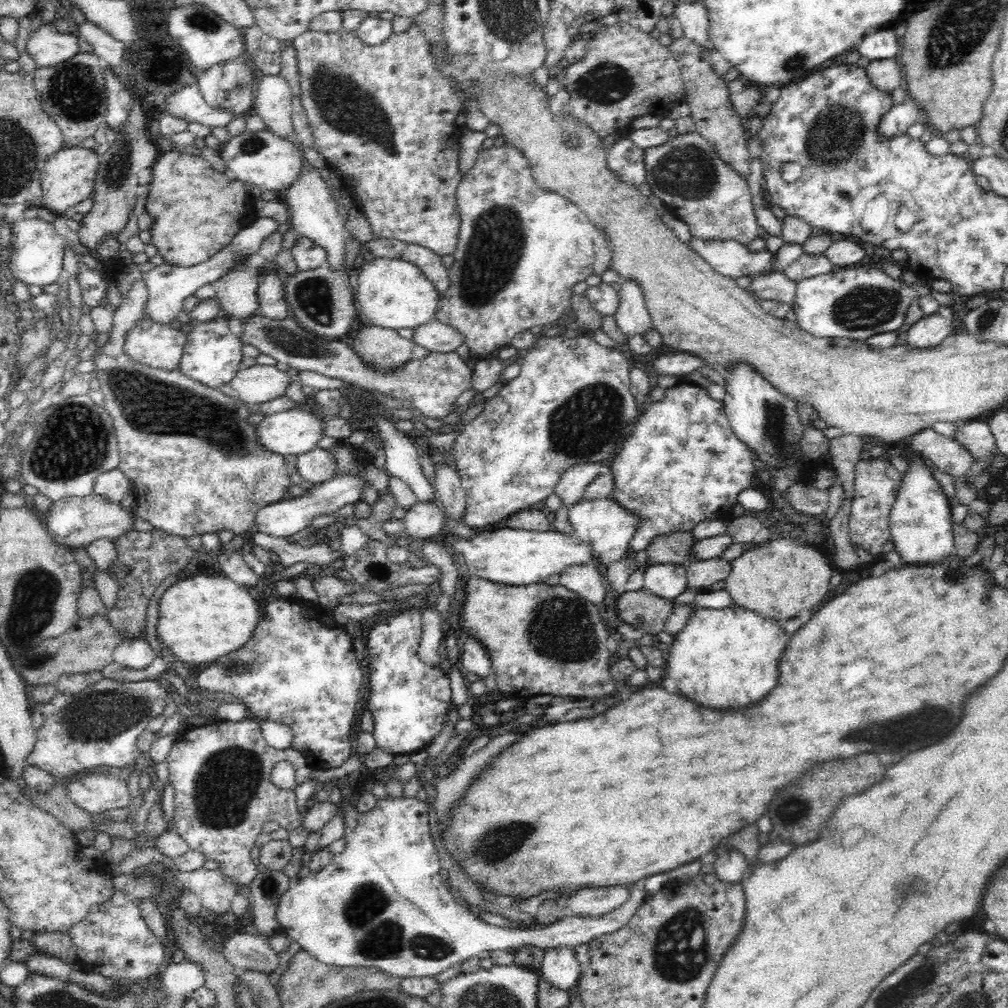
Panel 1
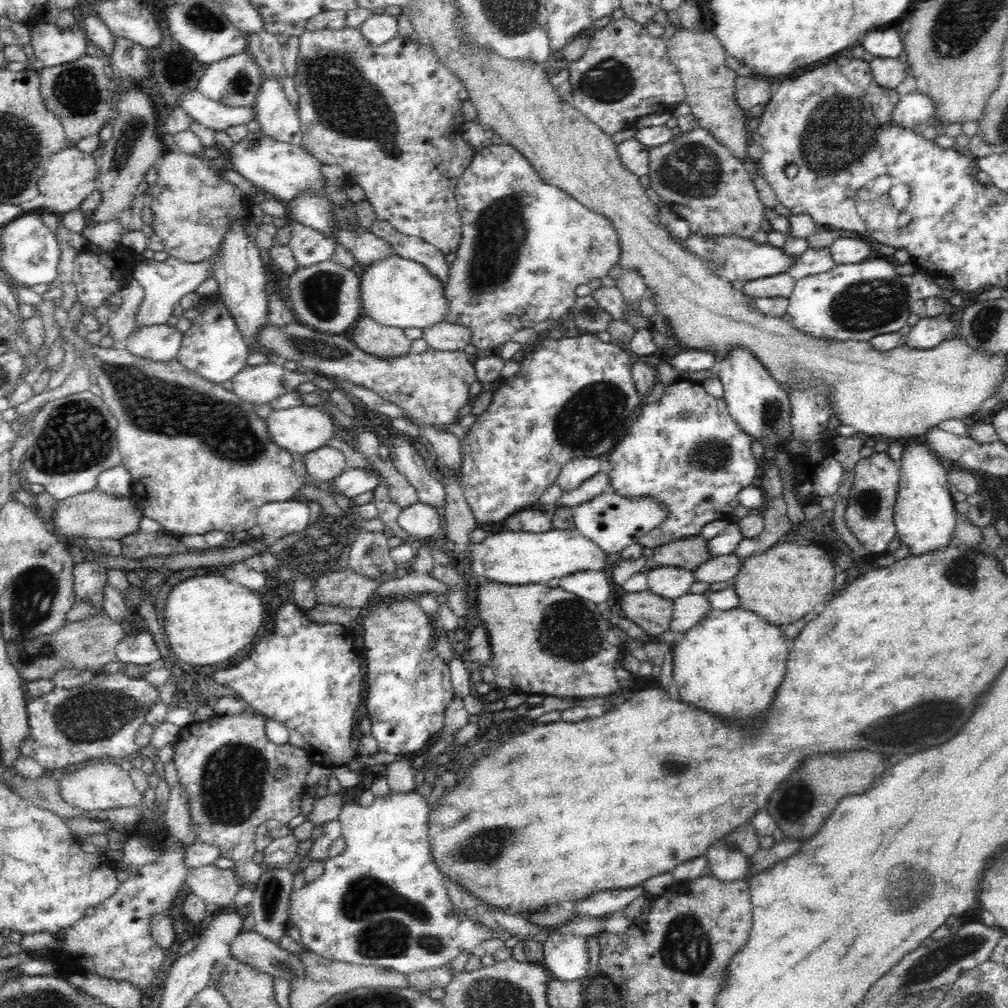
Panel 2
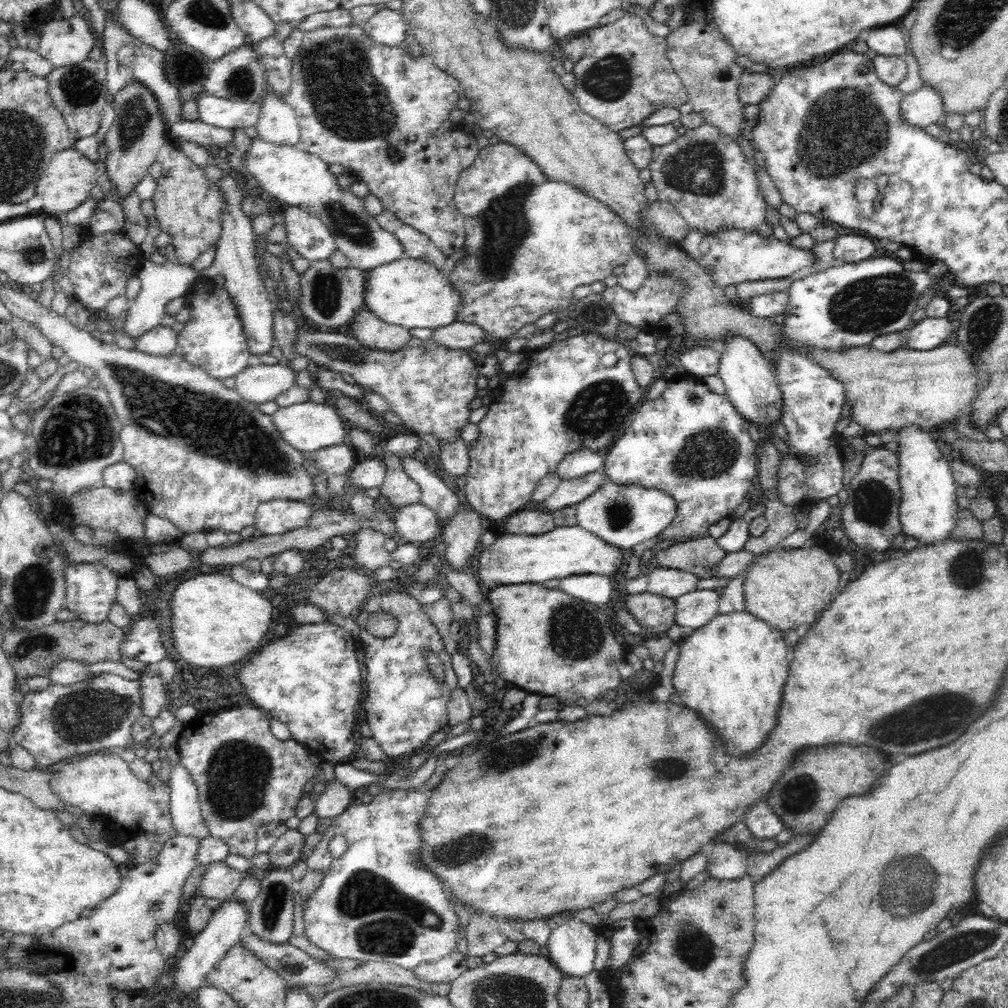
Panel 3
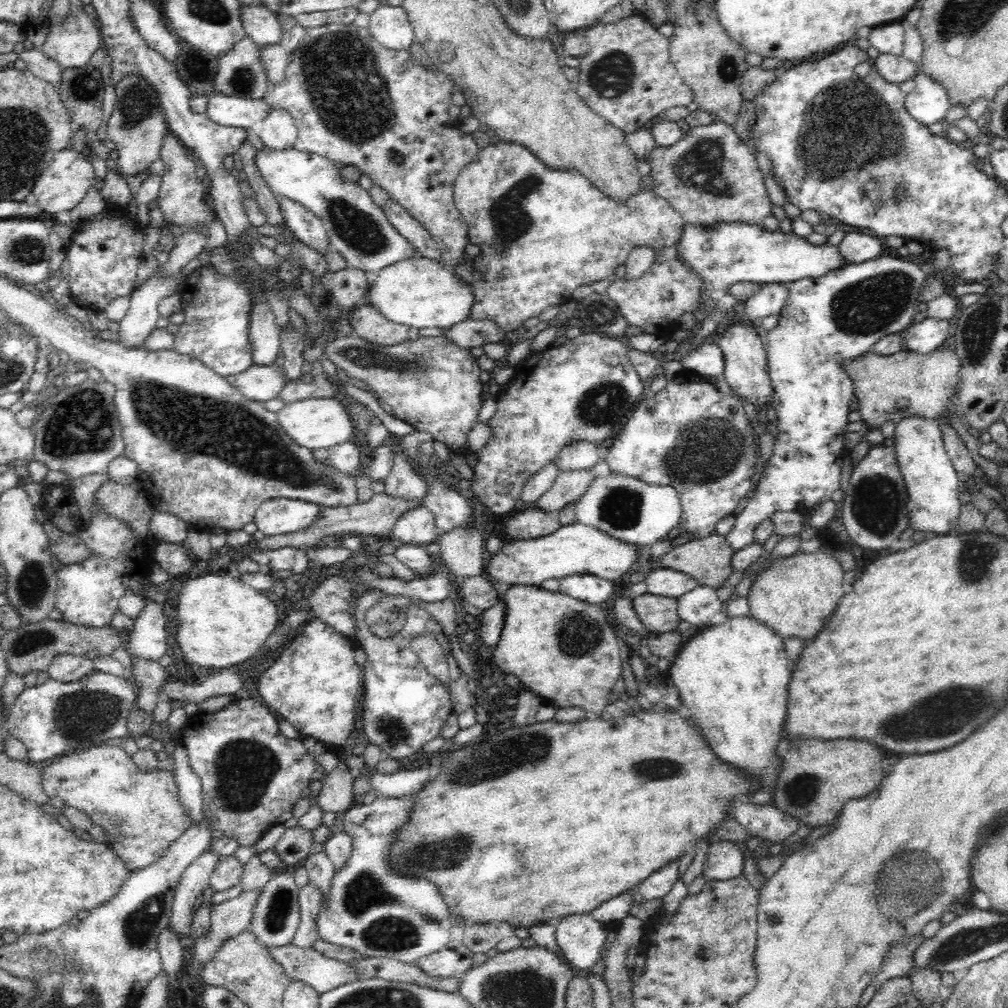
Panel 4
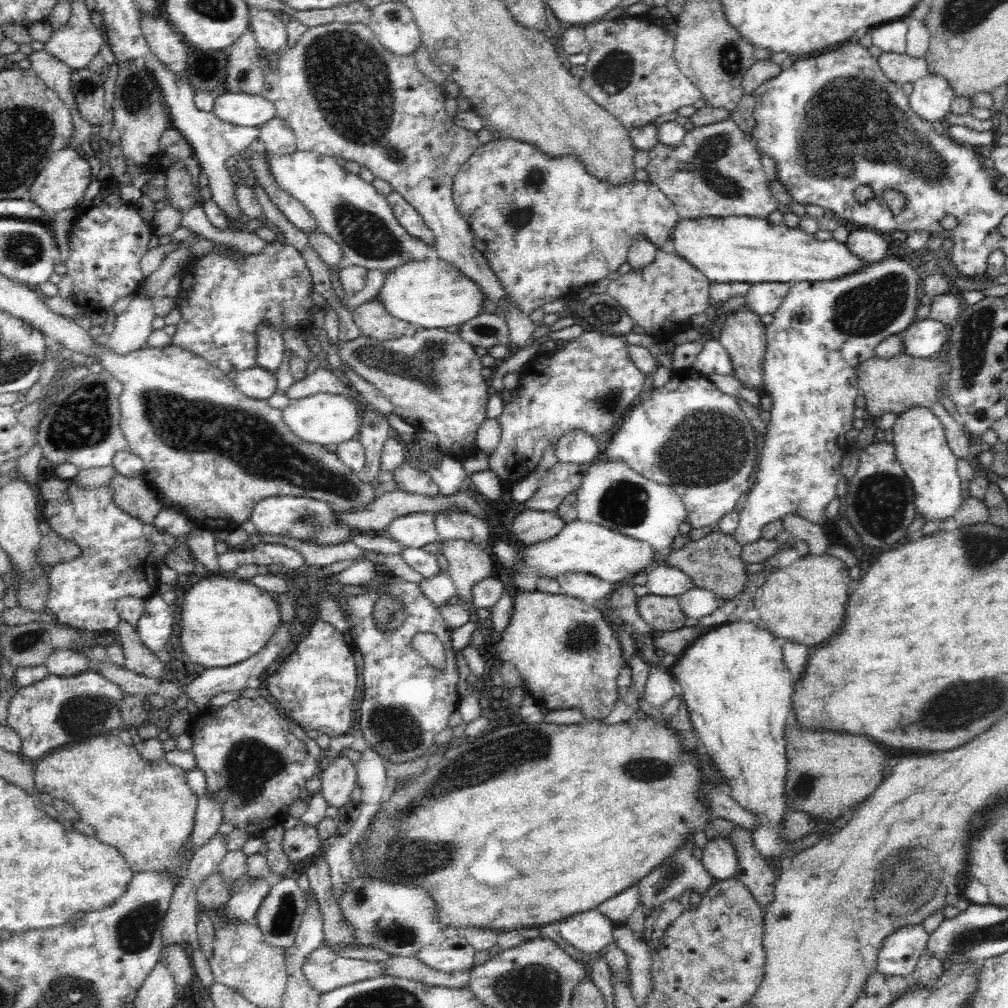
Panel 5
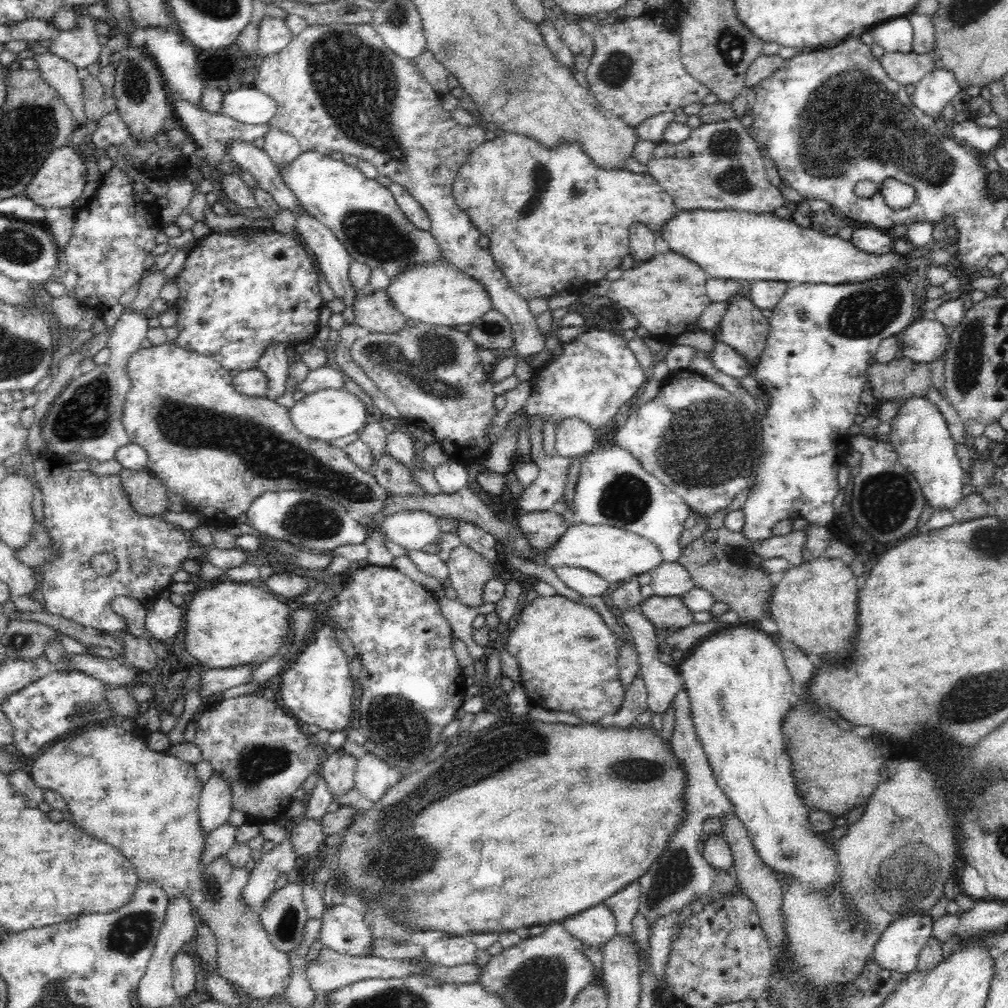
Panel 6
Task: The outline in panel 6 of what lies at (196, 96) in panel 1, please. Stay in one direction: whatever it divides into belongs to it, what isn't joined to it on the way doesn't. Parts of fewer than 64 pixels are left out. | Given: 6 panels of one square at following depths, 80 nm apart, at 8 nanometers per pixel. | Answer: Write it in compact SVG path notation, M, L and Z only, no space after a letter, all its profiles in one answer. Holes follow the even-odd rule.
M240 86L225 93L219 113L238 122L266 124L278 110L277 102L255 87Z

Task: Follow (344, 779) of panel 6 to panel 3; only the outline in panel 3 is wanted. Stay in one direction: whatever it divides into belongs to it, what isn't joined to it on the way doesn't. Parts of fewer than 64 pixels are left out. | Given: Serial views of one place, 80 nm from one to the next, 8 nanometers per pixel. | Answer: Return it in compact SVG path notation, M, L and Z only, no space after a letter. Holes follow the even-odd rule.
M335 779L333 783L326 783L325 790L319 796L316 796L313 813L318 818L334 820L351 805L352 791L343 782Z

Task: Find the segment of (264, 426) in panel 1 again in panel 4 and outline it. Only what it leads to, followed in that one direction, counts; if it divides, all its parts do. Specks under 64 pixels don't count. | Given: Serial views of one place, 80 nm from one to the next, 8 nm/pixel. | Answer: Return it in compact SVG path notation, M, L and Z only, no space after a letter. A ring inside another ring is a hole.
M310 398L304 401L286 403L277 412L282 430L299 446L315 451L320 448L331 448L351 441L356 428L346 411L346 403L335 398Z

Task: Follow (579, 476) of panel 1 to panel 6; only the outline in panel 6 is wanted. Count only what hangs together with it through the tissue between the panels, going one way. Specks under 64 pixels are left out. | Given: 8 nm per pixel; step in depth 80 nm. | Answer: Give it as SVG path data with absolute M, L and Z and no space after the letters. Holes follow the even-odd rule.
M576 417L559 423L555 432L555 450L560 457L582 460L597 446L595 435L598 431Z

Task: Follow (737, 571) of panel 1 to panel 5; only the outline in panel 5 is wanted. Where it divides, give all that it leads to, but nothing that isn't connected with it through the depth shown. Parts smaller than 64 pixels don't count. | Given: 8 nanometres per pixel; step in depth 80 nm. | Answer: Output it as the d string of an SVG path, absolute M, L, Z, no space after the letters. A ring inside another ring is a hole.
M809 553L800 557L788 566L778 567L761 579L758 593L754 596L754 608L760 613L760 618L766 622L767 629L776 637L786 638L808 647L819 645L837 633L843 623L847 598L850 595L849 567L839 558L826 554Z

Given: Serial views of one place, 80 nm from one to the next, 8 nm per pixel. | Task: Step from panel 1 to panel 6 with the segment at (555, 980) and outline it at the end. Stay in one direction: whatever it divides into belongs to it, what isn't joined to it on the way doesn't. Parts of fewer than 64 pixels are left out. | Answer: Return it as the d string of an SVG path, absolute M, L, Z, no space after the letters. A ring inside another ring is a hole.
M602 902L592 908L570 915L564 921L566 931L585 946L602 947L616 932L616 917Z

